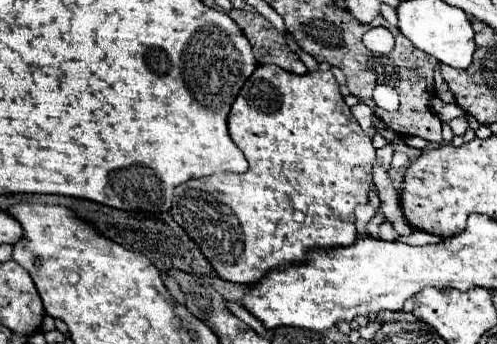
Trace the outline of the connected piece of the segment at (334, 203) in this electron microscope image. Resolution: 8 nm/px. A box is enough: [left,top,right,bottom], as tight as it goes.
[172,65,376,283]

